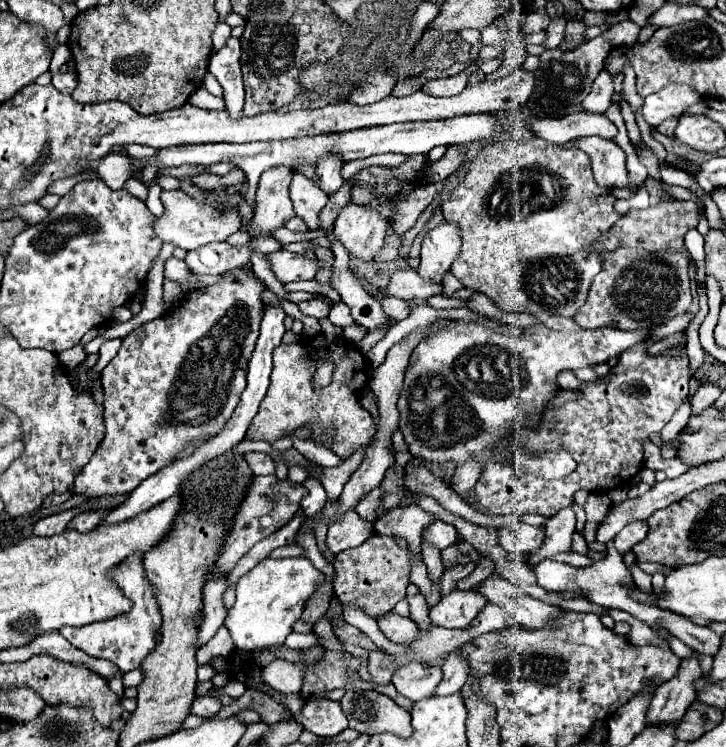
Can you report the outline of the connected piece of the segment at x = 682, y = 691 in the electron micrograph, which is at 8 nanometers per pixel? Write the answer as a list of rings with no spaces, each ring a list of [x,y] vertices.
[[[699,656],[683,658],[679,672],[669,680],[657,686],[651,700],[651,708],[647,714],[647,724],[655,724],[655,720],[675,720],[675,716],[683,716],[687,708],[695,702],[695,680],[703,678]]]

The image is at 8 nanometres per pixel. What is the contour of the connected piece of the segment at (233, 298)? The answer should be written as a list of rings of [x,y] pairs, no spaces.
[[[251,264],[233,268],[207,290],[187,292],[187,298],[171,314],[159,316],[123,338],[117,356],[103,368],[107,434],[91,462],[75,474],[73,494],[85,498],[131,494],[147,476],[173,462],[187,444],[201,436],[215,436],[225,428],[247,384],[247,364],[259,338],[259,316],[263,316],[263,290],[265,284],[253,274]]]

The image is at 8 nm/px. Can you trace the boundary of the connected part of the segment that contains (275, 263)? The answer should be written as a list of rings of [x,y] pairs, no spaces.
[[[279,250],[275,254],[267,254],[267,260],[271,262],[277,280],[283,284],[297,280],[313,280],[323,268],[323,262],[311,252],[293,254],[289,250]]]

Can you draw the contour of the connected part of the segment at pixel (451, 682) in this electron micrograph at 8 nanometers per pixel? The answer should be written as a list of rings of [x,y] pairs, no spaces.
[[[451,652],[445,658],[443,664],[443,680],[439,684],[439,688],[435,690],[437,696],[447,696],[447,694],[455,694],[461,690],[463,680],[467,680],[469,676],[469,660],[465,660],[465,654],[459,652]]]

